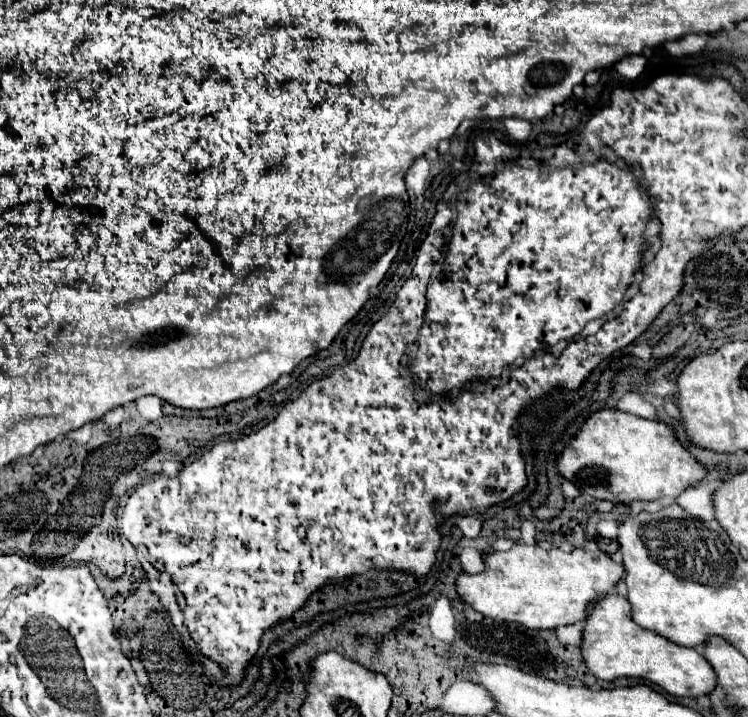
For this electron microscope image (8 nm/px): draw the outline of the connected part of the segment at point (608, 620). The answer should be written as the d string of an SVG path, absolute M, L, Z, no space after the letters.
M609 594L595 602L585 620L581 652L587 668L599 680L611 682L621 676L637 676L661 686L675 698L707 696L717 686L717 674L699 650L677 646L667 638L637 626L631 618L631 606L623 596Z

